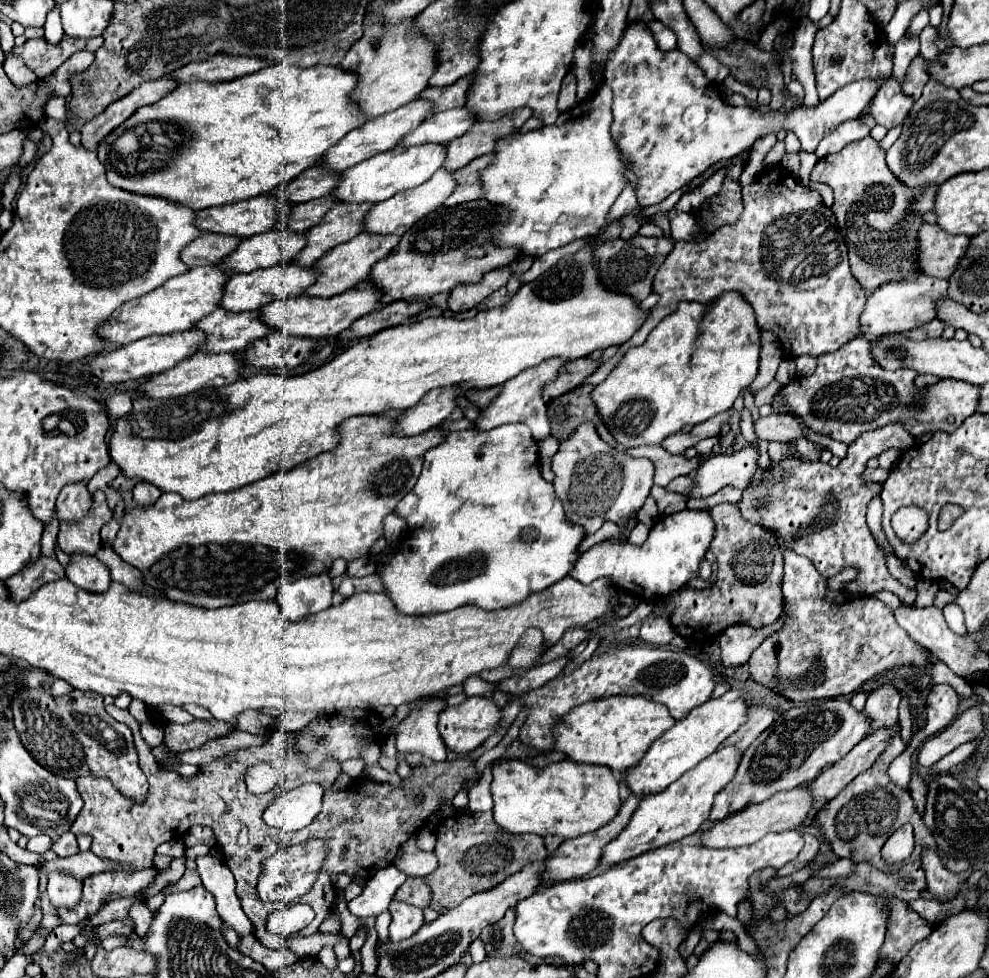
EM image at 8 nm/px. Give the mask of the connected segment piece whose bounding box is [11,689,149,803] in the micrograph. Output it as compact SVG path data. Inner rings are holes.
M45 689L21 691L11 703L13 723L23 747L31 757L63 779L79 779L83 775L105 777L121 795L135 803L143 803L147 795L147 779L139 769L133 733L127 725L109 717L103 709L103 697L93 691L73 689L63 697L51 697Z

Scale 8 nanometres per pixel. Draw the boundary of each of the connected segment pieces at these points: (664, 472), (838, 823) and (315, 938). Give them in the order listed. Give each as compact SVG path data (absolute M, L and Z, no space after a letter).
M617 445L619 451L629 453L631 457L649 457L655 465L655 483L661 487L667 487L675 477L679 475L689 475L693 471L699 469L701 463L701 455L693 457L693 459L685 459L683 455L671 455L667 453L663 447L637 447L637 449L627 449Z
M897 731L893 743L877 757L877 761L871 765L871 769L857 775L835 799L827 801L817 811L813 825L823 831L823 835L831 843L833 853L839 859L847 857L847 859L853 859L855 863L869 863L869 865L889 873L889 869L885 867L885 863L879 855L879 849L885 843L885 839L905 823L911 823L915 827L915 851L911 855L911 863L921 863L923 849L937 849L937 845L933 843L933 837L929 835L929 829L921 823L921 815L915 809L911 793L897 787L887 775L891 761L895 757L899 757L903 751L905 751L905 743L901 741L899 731Z
M317 931L313 935L307 935L307 937L301 937L301 935L295 935L287 941L287 947L299 957L317 957L317 953L323 949L323 947L335 947L337 943L343 943L343 941L349 941L345 935L341 933L323 933L323 931Z

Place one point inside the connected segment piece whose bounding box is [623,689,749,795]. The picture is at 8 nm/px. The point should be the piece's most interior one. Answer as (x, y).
(690, 740)

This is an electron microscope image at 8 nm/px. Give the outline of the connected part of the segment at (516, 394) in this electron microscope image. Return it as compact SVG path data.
M551 358L545 363L539 363L537 367L529 369L529 371L523 371L521 375L509 379L509 383L503 385L503 391L497 395L497 399L481 411L481 417L475 423L477 429L489 431L489 429L505 425L505 423L519 423L519 421L523 423L525 421L525 425L531 429L535 441L547 439L551 435L551 431L549 431L549 421L547 421L547 404L543 401L541 393L548 383L557 378L558 370L565 363L566 361L561 358Z

